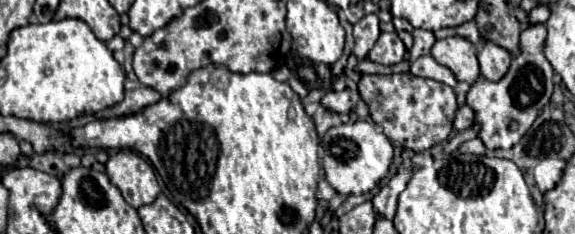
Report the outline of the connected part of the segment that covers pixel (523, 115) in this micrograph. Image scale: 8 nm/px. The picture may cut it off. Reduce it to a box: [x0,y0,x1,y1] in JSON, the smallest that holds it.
[466,24,554,150]

